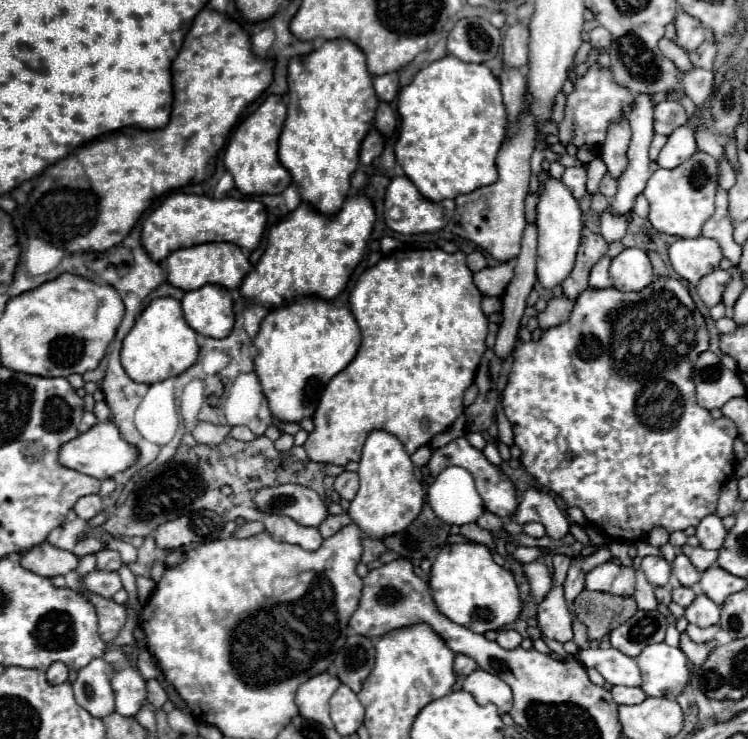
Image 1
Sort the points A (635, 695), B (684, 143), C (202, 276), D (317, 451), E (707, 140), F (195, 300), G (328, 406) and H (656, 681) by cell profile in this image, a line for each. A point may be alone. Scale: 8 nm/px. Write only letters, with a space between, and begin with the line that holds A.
A
B
C
D G
E
F
H

